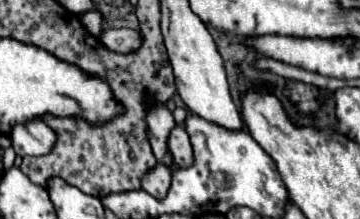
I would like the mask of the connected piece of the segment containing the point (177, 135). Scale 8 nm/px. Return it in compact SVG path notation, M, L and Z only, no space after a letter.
M175 126L171 136L169 136L169 150L175 158L175 166L177 168L189 168L191 160L193 160L193 148L191 148L191 140L185 132L183 126Z

